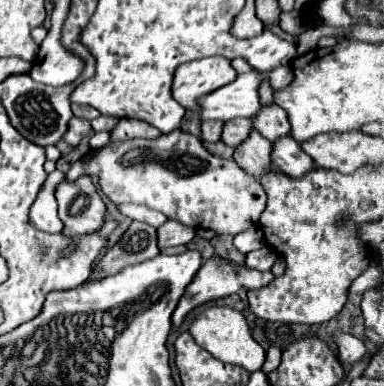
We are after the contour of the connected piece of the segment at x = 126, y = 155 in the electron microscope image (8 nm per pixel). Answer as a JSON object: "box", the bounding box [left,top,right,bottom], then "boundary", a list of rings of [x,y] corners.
{"box":[64,129,266,235],"boundary":[[[182,129],[160,135],[158,139],[108,143],[90,161],[73,163],[64,180],[73,182],[82,173],[98,177],[102,193],[116,205],[140,203],[182,225],[202,227],[214,233],[236,235],[256,225],[266,207],[266,193],[254,177],[248,177],[234,161],[208,153],[198,137]]]}

